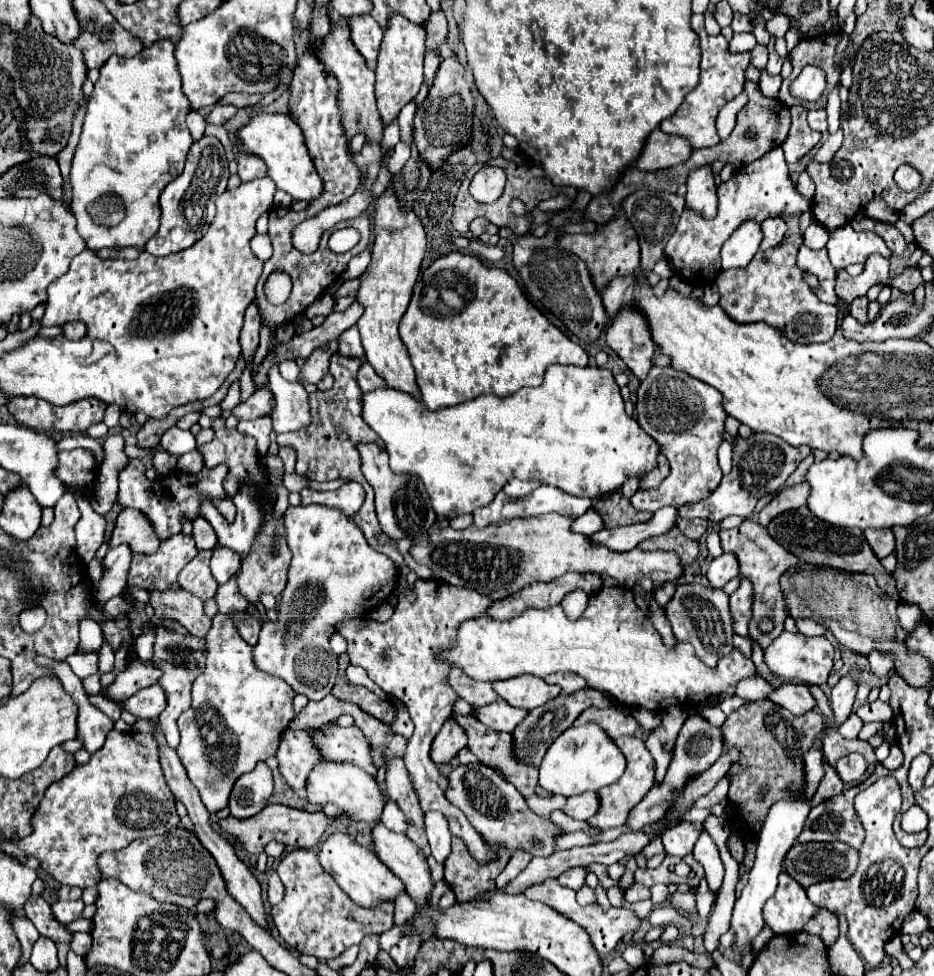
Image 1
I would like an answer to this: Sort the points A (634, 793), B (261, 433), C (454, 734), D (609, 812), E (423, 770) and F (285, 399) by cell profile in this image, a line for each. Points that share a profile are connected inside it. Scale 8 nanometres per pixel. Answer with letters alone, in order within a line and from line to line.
A D
B
C
E
F

